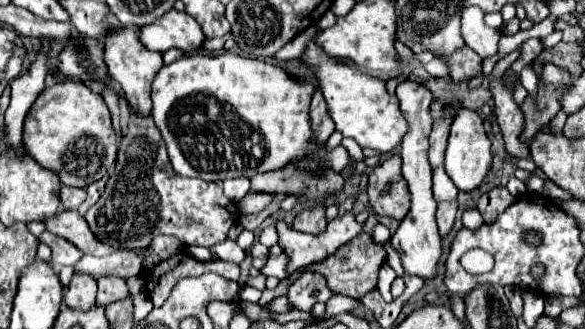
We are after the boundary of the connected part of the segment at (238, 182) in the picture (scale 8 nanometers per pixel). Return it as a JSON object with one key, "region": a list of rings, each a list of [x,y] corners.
{"region":[[[236,178],[236,180],[224,180],[224,194],[232,200],[238,202],[242,200],[250,190],[250,180],[248,178]]]}

